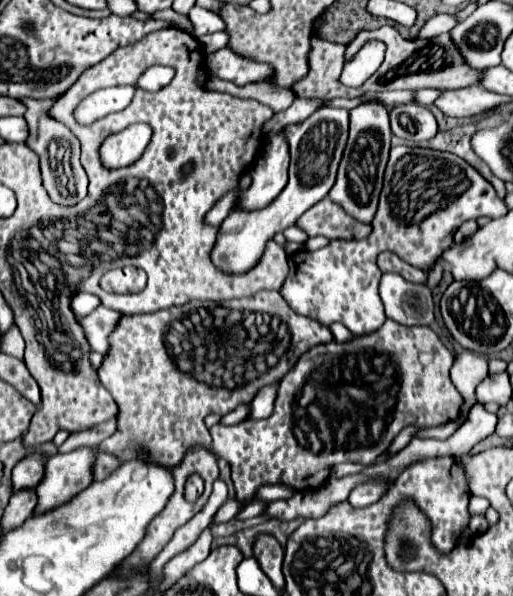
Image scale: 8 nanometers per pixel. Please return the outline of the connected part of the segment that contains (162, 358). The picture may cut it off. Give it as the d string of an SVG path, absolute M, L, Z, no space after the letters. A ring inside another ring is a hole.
M260 292L256 294L254 298L242 298L242 300L226 300L226 302L190 302L190 304L184 304L184 306L178 306L178 308L168 308L168 310L158 310L158 312L148 312L148 314L124 314L116 326L114 326L114 332L110 334L108 342L110 342L110 350L108 354L104 356L100 368L98 368L98 376L100 376L100 382L110 390L110 394L114 396L114 400L118 402L120 406L120 412L118 412L118 430L100 444L102 450L108 450L108 452L114 452L114 456L128 460L128 456L132 456L132 452L138 448L138 446L144 446L150 454L150 458L158 464L164 464L164 466L174 466L182 460L184 452L188 446L192 444L202 444L206 446L210 452L214 454L212 450L212 439L209 434L209 430L204 424L204 418L208 414L228 414L232 412L234 408L238 408L240 404L248 404L252 402L254 394L264 388L264 386L270 386L270 384L280 384L280 380L286 376L286 372L290 372L294 368L294 364L298 362L300 354L304 354L310 346L316 346L316 344L326 344L326 342L332 342L334 336L330 332L328 326L312 320L312 318L306 318L306 316L300 316L300 314L294 314L290 310L290 306L282 300L282 296L278 292Z

